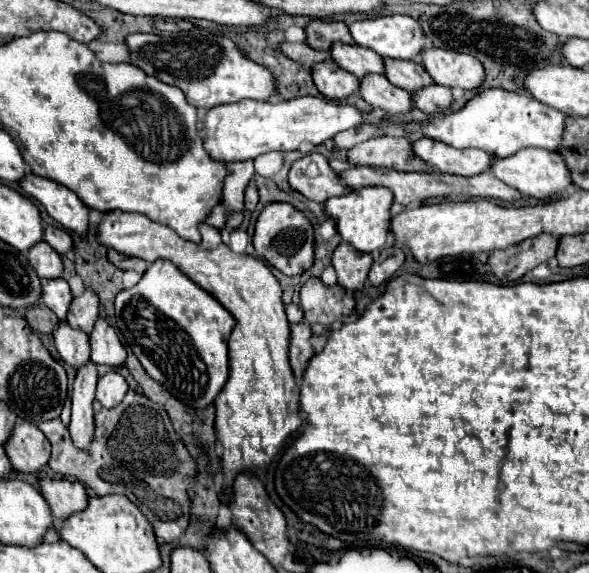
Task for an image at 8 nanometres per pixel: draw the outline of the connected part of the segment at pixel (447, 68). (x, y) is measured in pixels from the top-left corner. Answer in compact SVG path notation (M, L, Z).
M426 47L420 53L420 63L434 83L444 87L478 89L484 81L484 67L468 53Z

